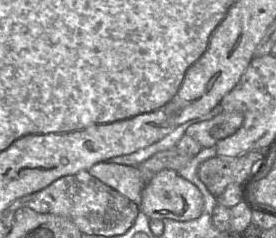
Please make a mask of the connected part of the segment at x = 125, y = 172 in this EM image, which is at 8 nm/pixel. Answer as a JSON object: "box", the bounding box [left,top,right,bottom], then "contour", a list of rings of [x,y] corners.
{"box":[88,161,146,206],"contour":[[[103,161],[94,164],[88,172],[140,206],[146,184],[137,167]]]}

